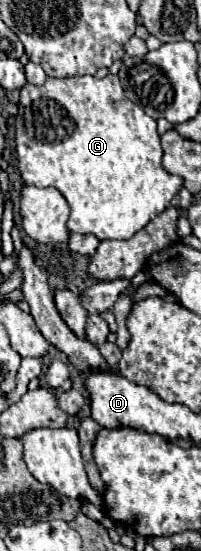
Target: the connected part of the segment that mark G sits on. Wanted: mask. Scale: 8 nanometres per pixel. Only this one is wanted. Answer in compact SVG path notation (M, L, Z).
M92 75L84 77L70 77L70 79L48 79L42 87L26 83L26 87L20 91L20 103L18 103L18 117L16 117L16 153L18 153L18 169L22 173L22 179L26 185L36 187L56 187L68 201L72 213L68 219L68 229L72 233L92 233L98 239L130 239L134 233L146 227L148 221L152 221L156 215L160 215L172 201L172 197L182 189L184 179L178 175L168 173L162 167L162 145L160 135L156 131L156 121L144 113L144 109L132 101L126 99L126 93L120 85L118 75L106 75L104 79L96 79Z

